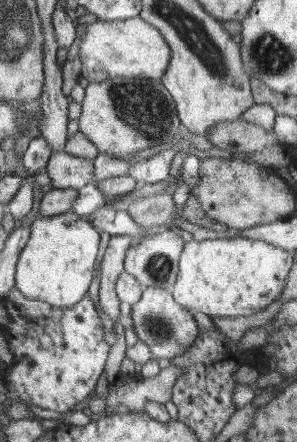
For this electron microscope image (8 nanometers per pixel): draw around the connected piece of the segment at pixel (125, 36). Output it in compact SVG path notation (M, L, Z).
M141 16L112 22L88 18L79 56L82 77L89 83L100 83L116 77L161 79L169 68L171 51L162 34Z

